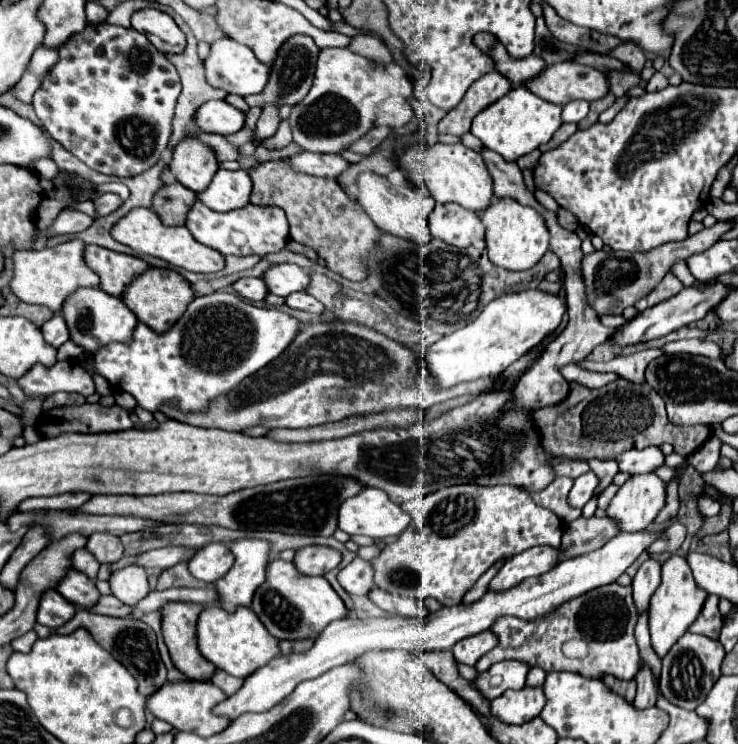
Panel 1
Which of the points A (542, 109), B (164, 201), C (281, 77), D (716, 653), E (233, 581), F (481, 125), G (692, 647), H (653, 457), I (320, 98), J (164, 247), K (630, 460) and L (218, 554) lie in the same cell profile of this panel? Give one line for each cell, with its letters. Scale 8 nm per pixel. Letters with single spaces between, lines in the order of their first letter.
A F
B
C
D G
E
H K
I
J
L

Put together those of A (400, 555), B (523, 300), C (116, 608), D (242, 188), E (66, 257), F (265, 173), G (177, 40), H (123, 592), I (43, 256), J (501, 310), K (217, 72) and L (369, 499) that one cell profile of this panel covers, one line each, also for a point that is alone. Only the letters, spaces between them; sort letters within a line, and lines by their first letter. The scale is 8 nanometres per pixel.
A
B J
C
D
E I
F
G
H
K
L

